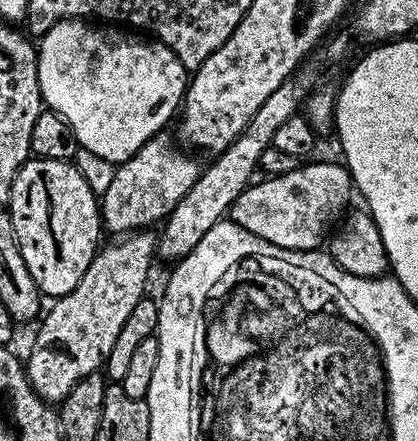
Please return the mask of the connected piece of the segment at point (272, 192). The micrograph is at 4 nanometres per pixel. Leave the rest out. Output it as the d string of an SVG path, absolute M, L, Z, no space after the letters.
M312 162L301 164L289 174L266 177L263 182L248 185L231 204L230 220L278 248L296 252L316 251L322 240L324 243L329 220L339 210L346 209L353 185L346 165Z

